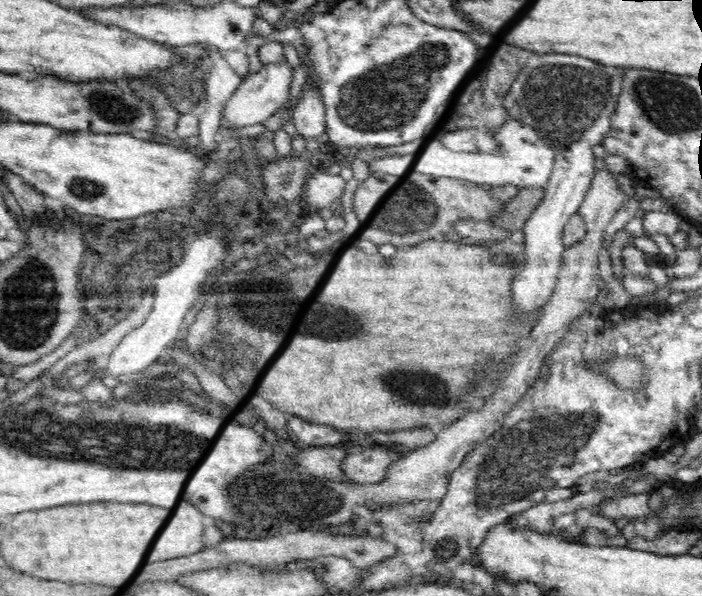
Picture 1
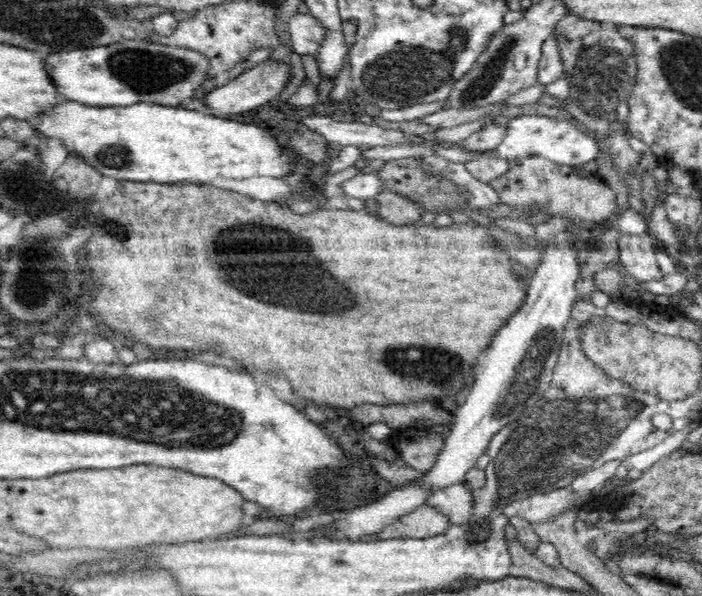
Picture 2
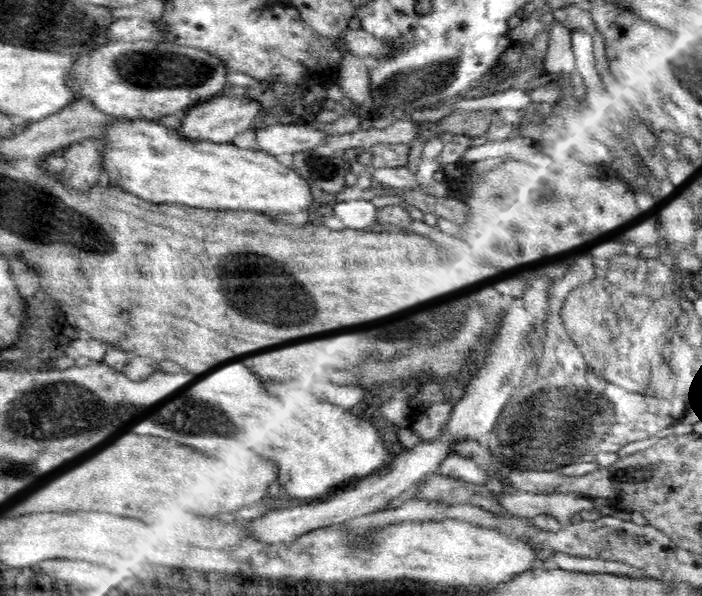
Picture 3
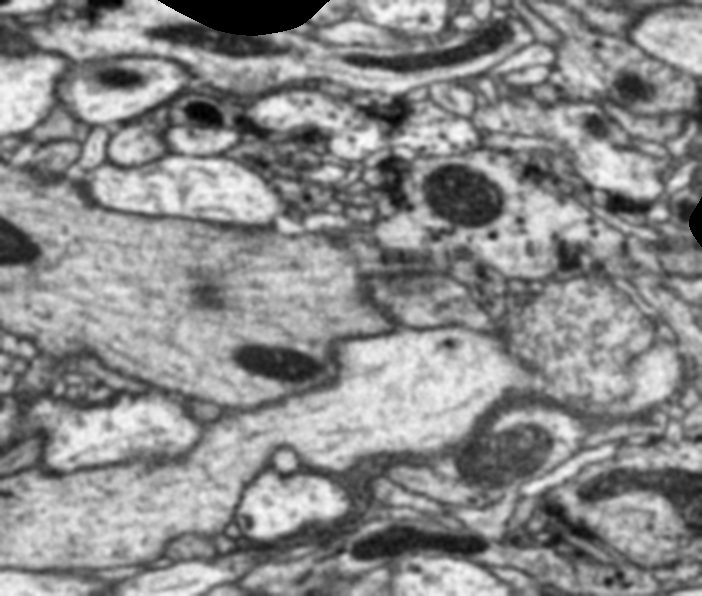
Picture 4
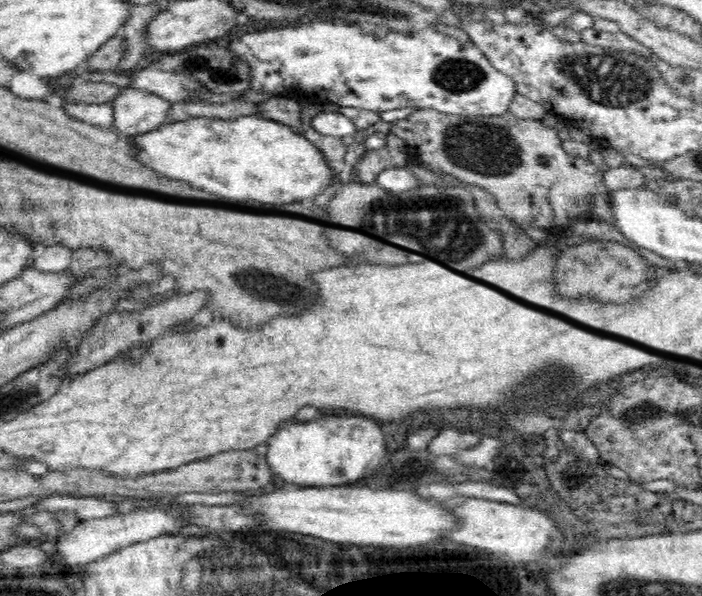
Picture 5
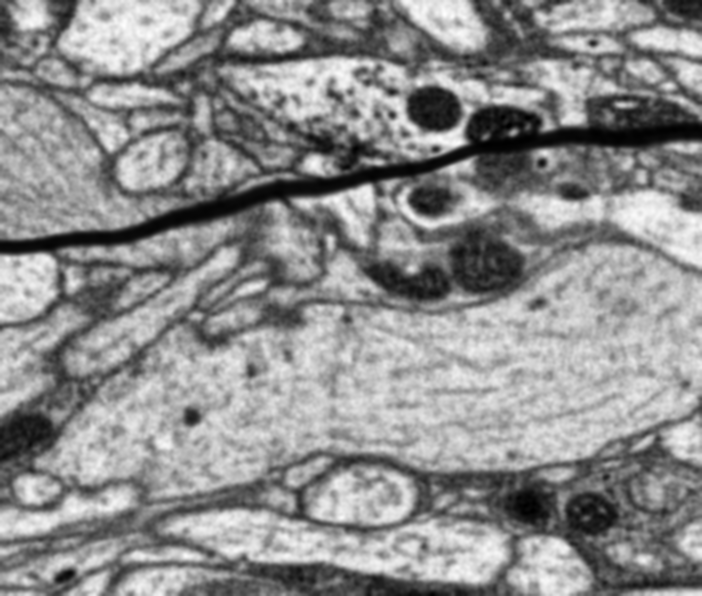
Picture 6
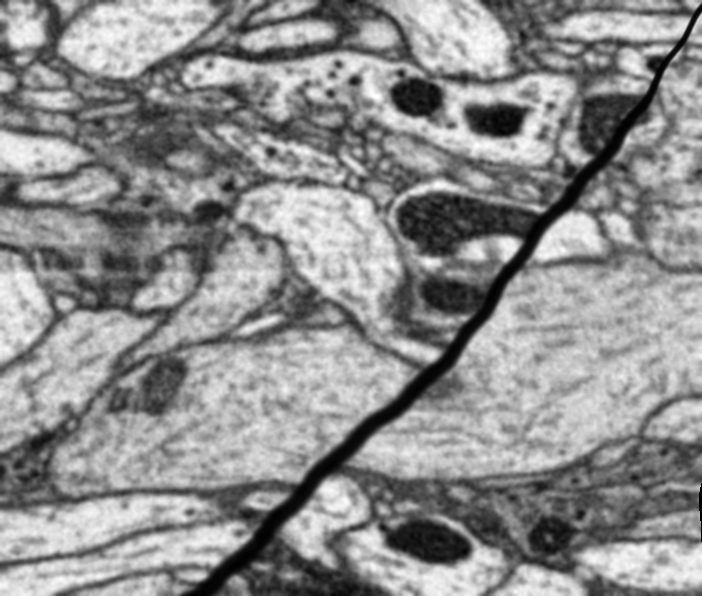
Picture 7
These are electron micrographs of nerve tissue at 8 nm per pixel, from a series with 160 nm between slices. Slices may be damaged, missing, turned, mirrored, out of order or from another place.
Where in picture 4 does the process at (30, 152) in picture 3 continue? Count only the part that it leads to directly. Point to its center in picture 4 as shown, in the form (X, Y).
(59, 125)

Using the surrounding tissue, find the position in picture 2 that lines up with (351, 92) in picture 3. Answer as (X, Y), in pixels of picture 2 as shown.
(348, 78)

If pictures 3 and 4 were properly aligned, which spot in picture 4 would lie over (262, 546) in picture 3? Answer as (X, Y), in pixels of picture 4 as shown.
(218, 587)

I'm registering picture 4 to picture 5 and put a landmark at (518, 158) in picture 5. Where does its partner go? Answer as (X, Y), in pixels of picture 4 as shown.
(496, 204)

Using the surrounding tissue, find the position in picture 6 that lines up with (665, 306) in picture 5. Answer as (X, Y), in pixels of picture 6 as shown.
(699, 335)

